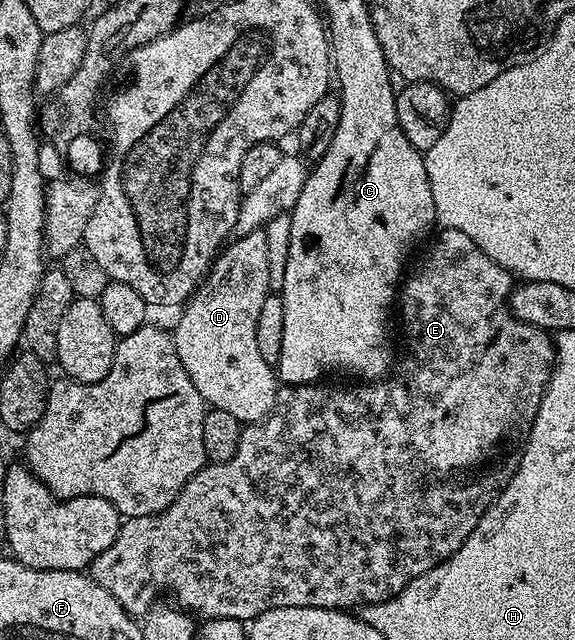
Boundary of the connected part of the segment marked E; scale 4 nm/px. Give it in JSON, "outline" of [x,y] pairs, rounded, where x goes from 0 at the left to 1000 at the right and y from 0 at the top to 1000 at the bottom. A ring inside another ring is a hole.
{"outline":[[[767,356],[765,366],[758,370],[758,378],[744,389],[744,397],[730,408],[730,416],[711,425],[701,434],[699,444],[692,452],[692,483],[696,477],[696,502],[703,506],[703,527],[710,531],[710,553],[703,558],[703,572],[696,577],[696,584],[677,588],[673,592],[649,595],[645,598],[612,598],[619,602],[563,602],[565,598],[544,598],[541,602],[494,602],[480,609],[480,628],[471,645],[459,653],[457,658],[431,661],[417,672],[417,684],[414,686],[414,698],[405,714],[393,717],[390,722],[374,722],[357,725],[353,733],[346,733],[336,745],[323,755],[323,761],[311,770],[296,786],[296,792],[289,792],[280,802],[268,805],[247,805],[245,808],[224,808],[214,816],[205,830],[205,836],[198,842],[198,848],[191,848],[191,855],[184,855],[184,861],[177,861],[158,880],[157,900],[162,908],[169,908],[184,923],[191,923],[191,930],[198,930],[198,936],[205,936],[205,942],[212,942],[212,948],[221,958],[228,958],[231,964],[243,967],[259,952],[266,950],[271,931],[283,920],[294,920],[306,931],[304,944],[311,950],[325,955],[329,959],[343,961],[350,958],[350,966],[367,967],[372,964],[398,964],[409,970],[437,972],[440,964],[456,961],[471,952],[483,948],[553,948],[555,952],[597,952],[600,955],[617,953],[621,948],[635,945],[656,945],[666,939],[678,938],[685,930],[699,925],[717,906],[727,898],[734,898],[741,892],[748,892],[758,883],[767,883],[777,877],[781,870],[790,867],[790,861],[797,861],[797,855],[803,855],[807,844],[817,836],[817,830],[824,830],[824,823],[831,823],[831,817],[838,811],[838,805],[845,800],[856,784],[863,781],[868,770],[883,758],[883,750],[894,742],[899,719],[911,700],[911,691],[925,677],[925,663],[936,648],[936,636],[946,622],[946,613],[953,608],[953,595],[960,591],[960,572],[967,561],[967,542],[962,528],[957,525],[955,516],[937,514],[922,505],[911,505],[908,498],[901,498],[892,492],[890,484],[883,480],[883,464],[894,450],[892,428],[877,420],[864,408],[852,405],[852,398],[845,398],[824,380],[824,373],[817,373],[817,367],[809,367],[805,361],[795,358]]]}

